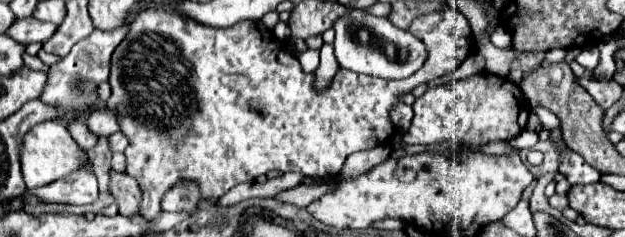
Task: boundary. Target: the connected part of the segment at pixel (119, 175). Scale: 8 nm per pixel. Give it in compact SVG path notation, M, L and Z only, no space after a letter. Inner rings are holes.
M111 170L109 192L113 194L115 204L119 206L119 214L129 216L137 212L137 206L141 202L141 190L139 190L139 184L129 174Z

